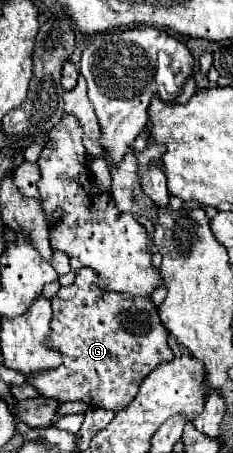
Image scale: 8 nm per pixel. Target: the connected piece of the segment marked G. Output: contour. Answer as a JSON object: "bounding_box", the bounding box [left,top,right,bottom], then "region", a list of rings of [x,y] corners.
{"bounding_box":[33,268,173,412],"region":[[[81,268],[73,284],[59,288],[51,300],[53,320],[51,320],[51,346],[63,354],[63,364],[47,374],[39,374],[33,386],[41,396],[53,398],[57,402],[81,400],[95,408],[107,408],[117,412],[131,400],[139,388],[139,382],[153,370],[159,362],[169,362],[173,352],[169,348],[169,332],[161,324],[159,310],[151,296],[131,296],[123,292],[107,292],[97,284],[97,276],[91,268]]]}

